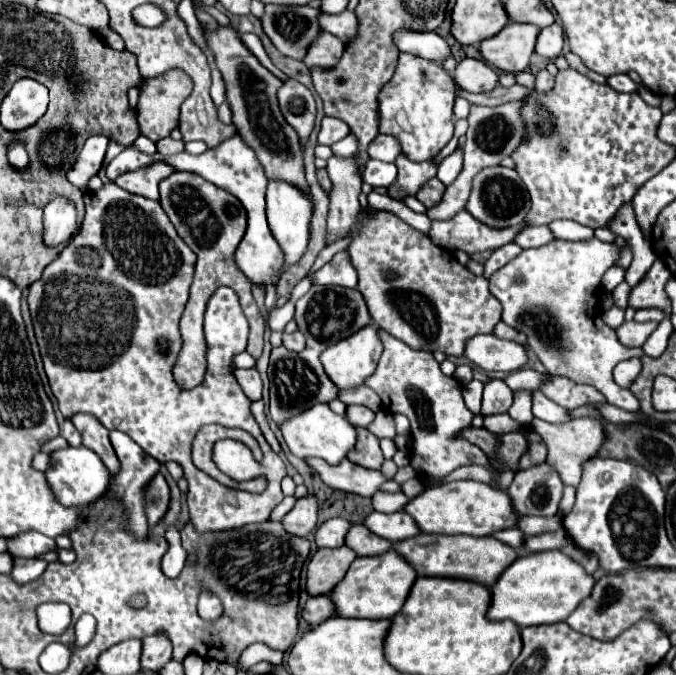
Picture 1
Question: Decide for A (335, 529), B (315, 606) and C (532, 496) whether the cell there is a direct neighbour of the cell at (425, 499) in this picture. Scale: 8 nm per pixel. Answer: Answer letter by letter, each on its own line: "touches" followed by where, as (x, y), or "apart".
A: apart
B: apart
C: touches (511, 503)

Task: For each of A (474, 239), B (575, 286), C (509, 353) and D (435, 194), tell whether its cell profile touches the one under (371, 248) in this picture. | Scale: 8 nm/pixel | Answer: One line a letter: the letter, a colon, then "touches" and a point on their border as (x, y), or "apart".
A: touches (438, 245)
B: touches (501, 313)
C: touches (494, 335)
D: apart

